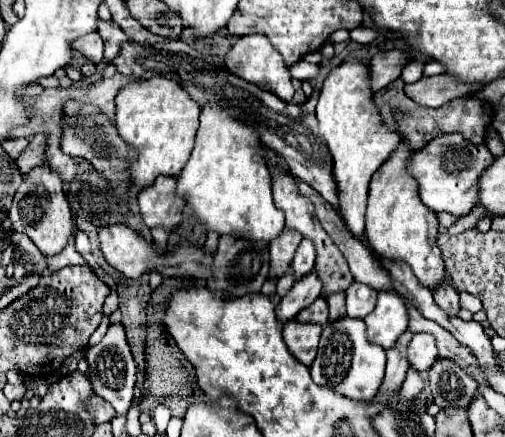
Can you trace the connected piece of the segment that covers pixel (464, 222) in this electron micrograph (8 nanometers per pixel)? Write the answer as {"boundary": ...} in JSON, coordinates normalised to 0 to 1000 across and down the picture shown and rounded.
{"boundary":[[[941,474],[929,492],[905,501],[905,510],[897,510],[897,515],[885,524],[885,533],[889,533],[889,538],[905,538],[905,533],[917,533],[921,524],[933,524],[933,519],[945,515],[945,506],[949,506],[956,492],[964,492],[964,487],[956,487],[956,474]]]}

